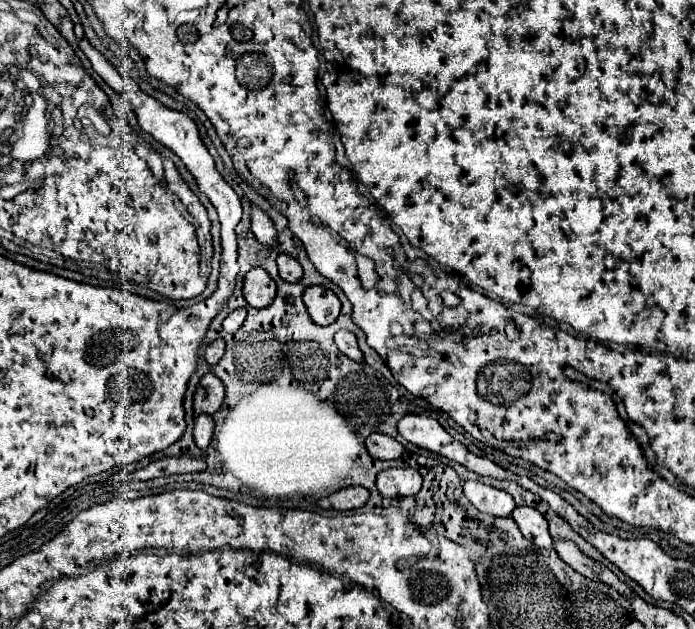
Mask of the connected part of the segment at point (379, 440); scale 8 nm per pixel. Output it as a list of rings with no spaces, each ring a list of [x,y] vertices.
[[[370,434],[366,438],[366,448],[372,458],[386,460],[386,462],[398,460],[404,454],[404,446],[386,434]]]

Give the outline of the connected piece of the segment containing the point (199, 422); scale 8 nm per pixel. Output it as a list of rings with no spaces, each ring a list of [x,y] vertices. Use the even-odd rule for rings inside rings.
[[[198,416],[194,420],[194,440],[200,450],[206,450],[210,446],[214,434],[214,420],[210,416]]]

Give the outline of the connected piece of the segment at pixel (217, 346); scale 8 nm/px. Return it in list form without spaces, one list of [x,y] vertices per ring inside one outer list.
[[[218,338],[218,340],[214,340],[208,348],[206,348],[206,354],[204,354],[204,358],[206,358],[206,362],[210,364],[210,366],[214,366],[214,364],[218,364],[218,360],[224,356],[224,340],[222,338]]]

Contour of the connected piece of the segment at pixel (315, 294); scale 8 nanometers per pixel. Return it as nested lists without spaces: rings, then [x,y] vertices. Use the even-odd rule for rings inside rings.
[[[310,286],[304,290],[302,298],[312,322],[316,322],[318,326],[334,324],[340,314],[340,300],[332,290],[326,290],[322,286]]]

